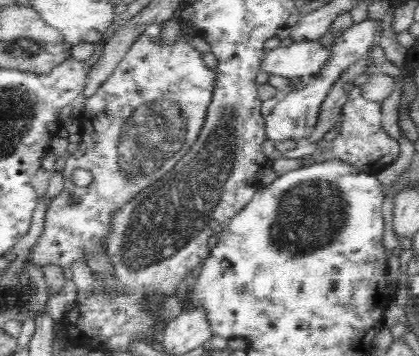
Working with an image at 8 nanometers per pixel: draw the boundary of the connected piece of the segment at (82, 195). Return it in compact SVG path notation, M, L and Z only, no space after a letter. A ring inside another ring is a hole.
M159 23L148 26L126 57L113 69L113 73L92 97L85 100L83 111L77 116L81 137L61 172L65 186L47 206L44 231L32 248L33 258L39 264L51 263L71 271L87 263L89 255L99 257L103 253L107 254L107 239L113 231L115 215L137 195L164 179L197 141L213 95L215 75L204 63L202 54L185 43L186 35L193 35L194 32L184 30L184 35L179 36L172 45L153 46L153 39L159 35L160 27ZM75 168L84 168L93 174L93 181L87 187L78 187L72 183L72 171ZM71 199L75 199L74 205L69 204Z

